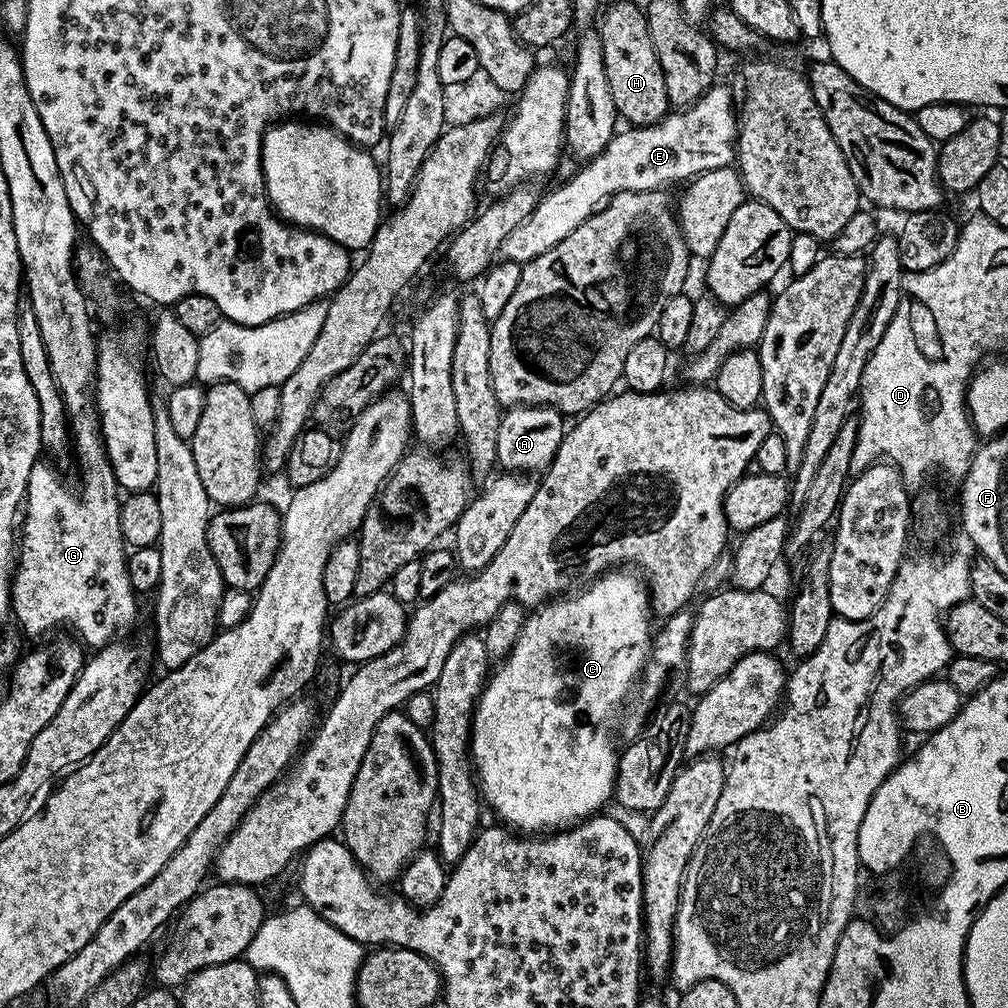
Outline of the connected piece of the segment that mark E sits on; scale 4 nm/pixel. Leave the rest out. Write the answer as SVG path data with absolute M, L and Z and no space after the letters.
M713 86L704 95L698 97L690 107L669 111L668 115L657 124L651 124L645 128L628 126L625 129L625 132L624 129L617 131L612 141L606 146L606 150L602 150L602 154L598 154L593 160L580 166L580 169L565 184L558 185L553 192L548 192L545 196L543 193L537 199L530 218L526 218L522 226L510 230L506 242L502 242L499 255L505 261L523 266L534 258L538 258L538 254L546 254L546 250L558 246L558 242L562 242L566 234L578 230L578 226L582 226L586 218L594 215L601 205L620 192L659 192L667 189L669 187L667 184L676 184L679 180L688 182L699 176L701 172L729 167L734 160L738 116L734 111L734 100L732 104L731 90Z

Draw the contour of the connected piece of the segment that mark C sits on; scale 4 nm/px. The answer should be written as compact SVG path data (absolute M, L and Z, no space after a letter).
M609 570L593 579L589 588L581 592L553 598L537 607L536 612L527 617L521 626L514 646L503 657L500 665L495 665L494 671L488 676L480 690L480 699L472 714L472 734L470 737L470 755L474 765L474 776L478 781L478 792L483 803L488 804L501 816L505 825L519 830L524 834L540 834L545 830L556 830L561 826L571 826L579 821L587 820L599 813L604 803L607 805L613 799L616 786L616 762L618 747L612 737L612 731L617 731L618 717L625 707L624 699L633 695L638 681L641 679L648 656L652 653L654 627L648 621L650 617L650 593L645 581L639 575L628 570Z

